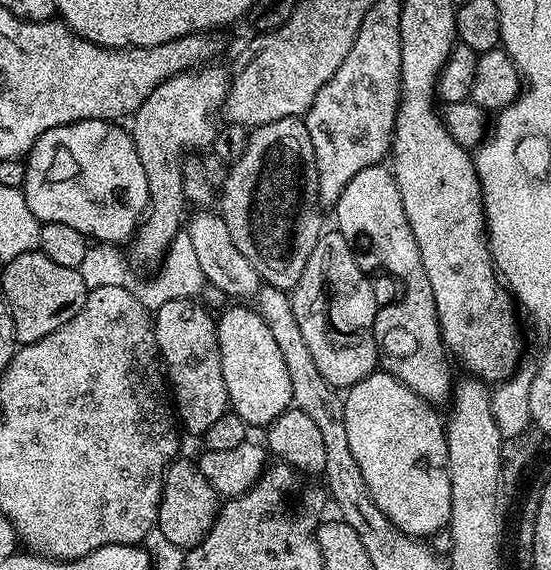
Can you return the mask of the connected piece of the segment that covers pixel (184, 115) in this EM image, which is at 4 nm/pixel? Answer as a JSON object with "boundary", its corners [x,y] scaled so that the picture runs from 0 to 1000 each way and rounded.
{"boundary":[[[374,111],[289,146],[240,200],[238,239],[245,265],[252,265],[252,286],[260,286],[270,330],[270,365],[238,418],[241,451],[249,458],[283,467],[321,409],[332,402],[339,354],[332,335],[330,284],[339,272],[385,256],[397,225],[397,186],[416,161],[417,123],[394,112]]]}

